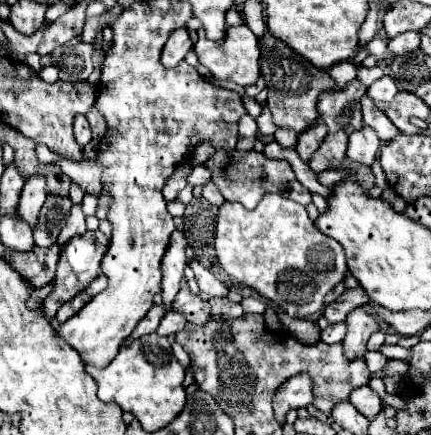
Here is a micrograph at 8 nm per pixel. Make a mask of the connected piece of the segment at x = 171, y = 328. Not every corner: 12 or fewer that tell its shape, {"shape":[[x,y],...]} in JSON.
{"shape":[[167,312],[157,328],[159,336],[177,334],[185,328],[183,314]]}

